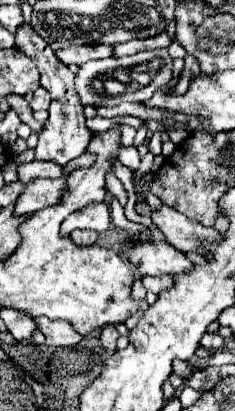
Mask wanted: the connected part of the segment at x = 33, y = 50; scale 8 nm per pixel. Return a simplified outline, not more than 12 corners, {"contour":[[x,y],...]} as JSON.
{"contour":[[30,23],[16,45],[52,95],[36,159],[80,157],[86,127],[74,73]]}

